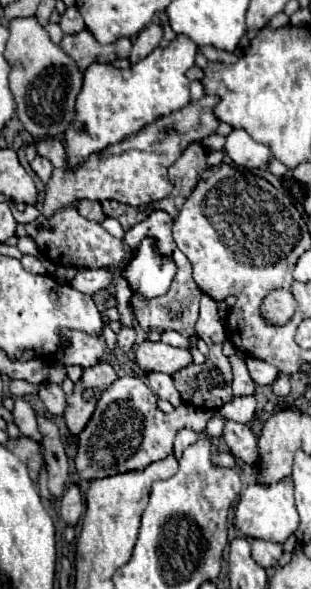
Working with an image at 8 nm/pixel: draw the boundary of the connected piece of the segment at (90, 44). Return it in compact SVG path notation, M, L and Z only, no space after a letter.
M82 30L80 34L64 36L60 48L70 58L74 58L74 62L78 64L78 70L84 72L94 62L114 62L116 58L128 58L132 42L128 38L120 38L114 44L102 46L88 30Z

